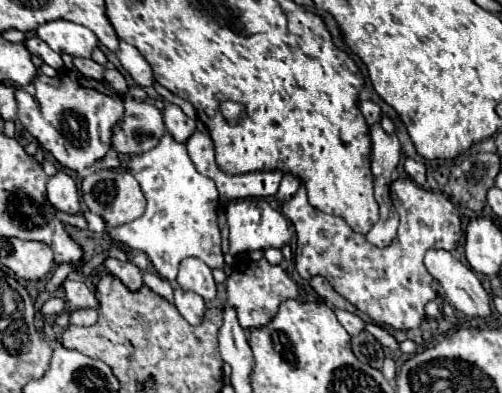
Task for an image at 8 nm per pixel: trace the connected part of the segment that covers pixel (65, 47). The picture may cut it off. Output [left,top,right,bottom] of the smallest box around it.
[36,21,98,57]

